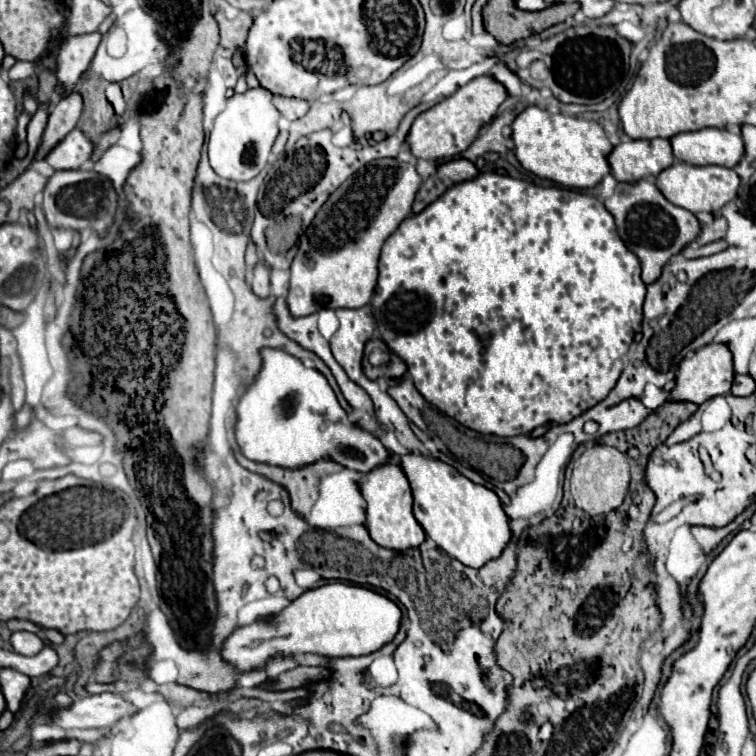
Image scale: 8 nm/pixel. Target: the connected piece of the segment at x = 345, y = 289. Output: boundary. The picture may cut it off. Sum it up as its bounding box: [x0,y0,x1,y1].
[288,160,420,316]

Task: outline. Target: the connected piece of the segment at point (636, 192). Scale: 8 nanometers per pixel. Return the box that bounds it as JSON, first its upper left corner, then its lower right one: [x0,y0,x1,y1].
[604,178,700,284]

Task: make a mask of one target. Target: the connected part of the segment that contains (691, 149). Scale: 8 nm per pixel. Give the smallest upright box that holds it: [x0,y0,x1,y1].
[670,128,744,168]

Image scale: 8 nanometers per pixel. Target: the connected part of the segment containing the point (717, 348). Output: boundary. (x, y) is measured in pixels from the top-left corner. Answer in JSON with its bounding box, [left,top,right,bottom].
[668,344,732,404]

